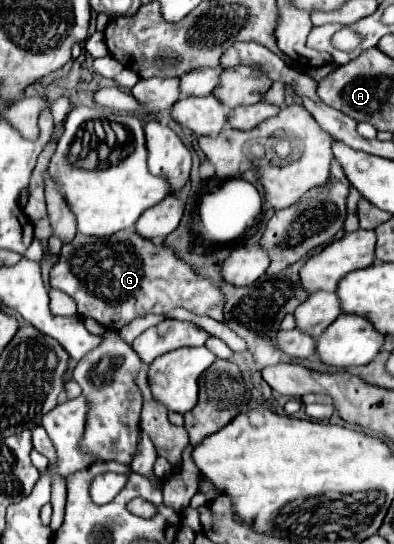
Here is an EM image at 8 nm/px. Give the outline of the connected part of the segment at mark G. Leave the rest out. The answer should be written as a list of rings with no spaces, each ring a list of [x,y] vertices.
[[[133,229],[109,237],[87,237],[79,233],[71,245],[63,245],[51,269],[51,287],[73,297],[81,317],[91,317],[111,331],[119,331],[135,317],[167,313],[175,307],[223,321],[223,297],[219,287],[197,275],[171,247],[141,239]]]

